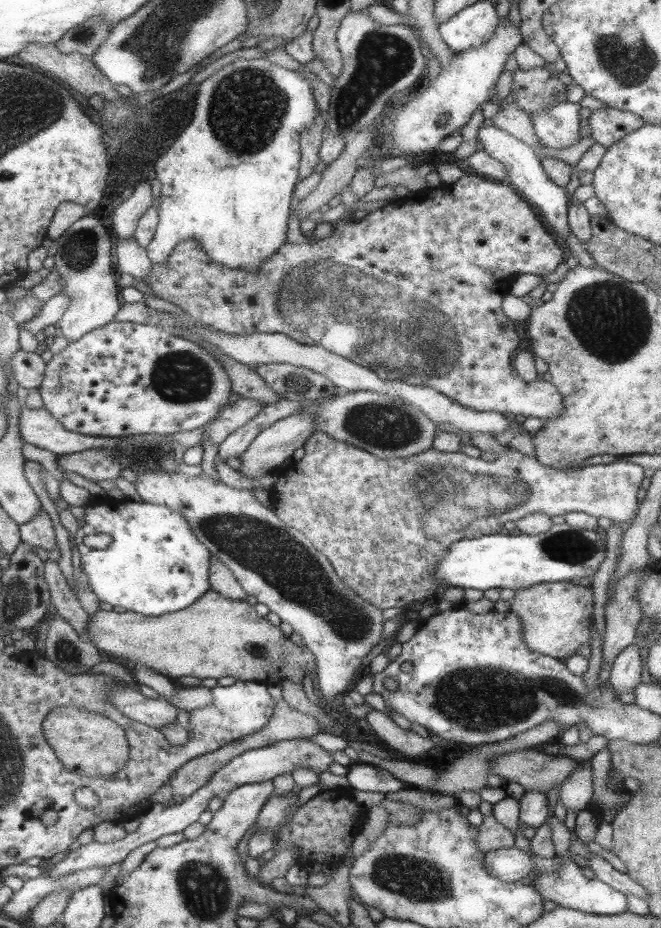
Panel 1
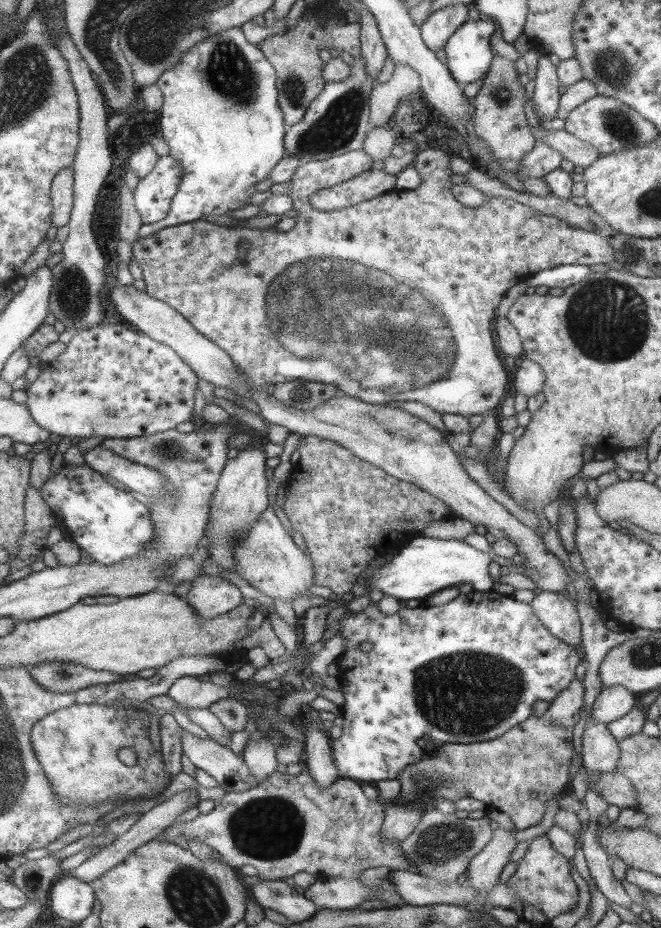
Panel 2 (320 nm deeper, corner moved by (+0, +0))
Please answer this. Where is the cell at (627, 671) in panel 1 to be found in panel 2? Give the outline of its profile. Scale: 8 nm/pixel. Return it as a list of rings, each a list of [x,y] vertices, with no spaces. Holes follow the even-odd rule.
[[[603,687],[590,706],[591,721],[608,725],[625,716],[637,704],[638,695],[622,687]]]

